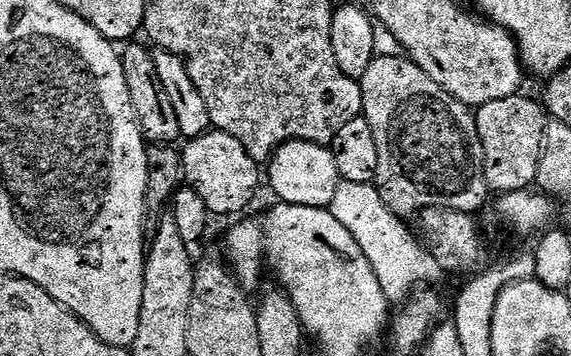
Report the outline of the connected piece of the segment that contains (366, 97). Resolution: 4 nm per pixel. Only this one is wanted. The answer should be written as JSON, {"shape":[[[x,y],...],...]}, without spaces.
{"shape":[[[402,55],[375,57],[372,65],[368,65],[368,70],[360,82],[362,84],[362,115],[368,121],[368,125],[372,125],[372,137],[376,137],[376,153],[380,156],[380,161],[376,165],[374,183],[380,197],[384,197],[384,205],[388,205],[388,209],[392,209],[392,213],[403,217],[417,216],[418,212],[423,211],[426,207],[443,207],[453,211],[478,213],[478,210],[485,205],[486,198],[491,198],[492,192],[484,177],[484,145],[480,145],[480,133],[476,129],[474,120],[475,112],[460,101],[456,101],[456,97],[452,97],[452,93],[440,89],[440,85],[436,85],[436,81],[432,81],[432,77],[428,77],[428,73],[424,73],[424,69],[420,69],[410,58]]]}

